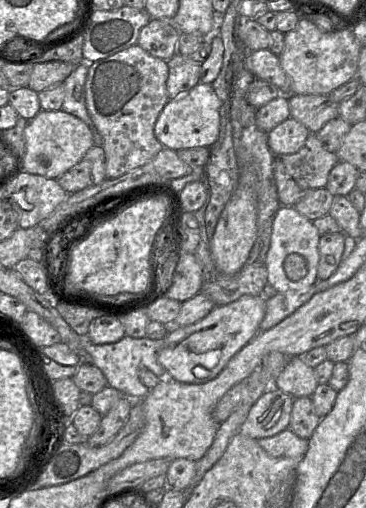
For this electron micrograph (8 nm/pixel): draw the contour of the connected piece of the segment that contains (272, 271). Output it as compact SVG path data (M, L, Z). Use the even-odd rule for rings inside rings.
M281 206L273 218L270 247L266 256L267 278L269 290L277 293L296 292L314 285L318 279L318 264L320 260L320 233L313 221L301 215L293 206ZM297 252L307 262L307 274L299 279L289 278L284 270L286 257Z

